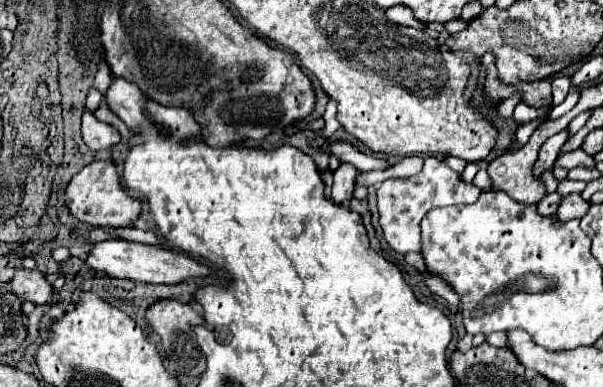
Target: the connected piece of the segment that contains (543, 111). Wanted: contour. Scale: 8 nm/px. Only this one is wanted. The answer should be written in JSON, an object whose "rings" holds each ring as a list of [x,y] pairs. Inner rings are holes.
{"rings":[[[519,102],[517,108],[515,108],[515,112],[513,112],[513,120],[515,120],[517,126],[523,126],[527,122],[535,122],[535,120],[547,118],[551,114],[551,108],[553,108],[551,104],[549,106],[543,106],[543,108],[531,108],[531,106]]]}

